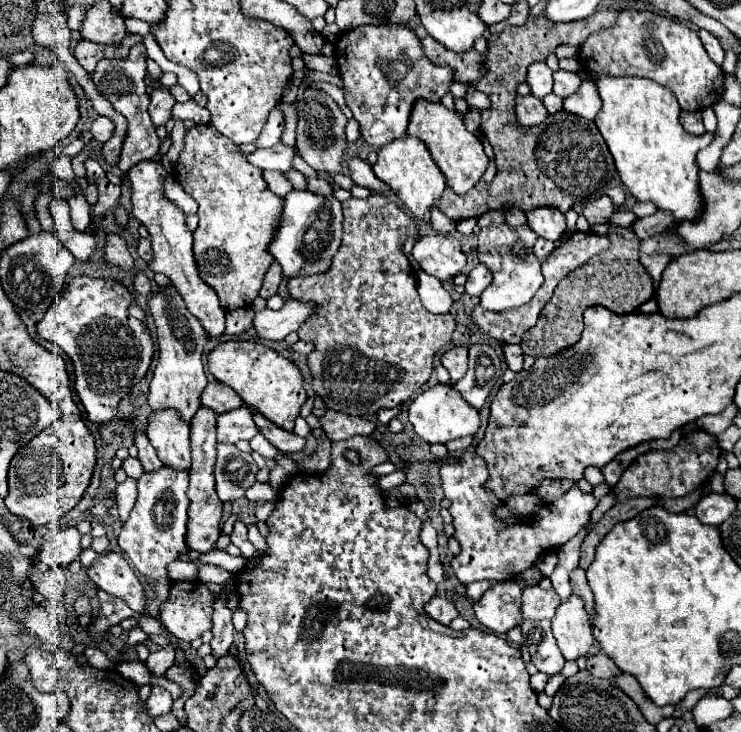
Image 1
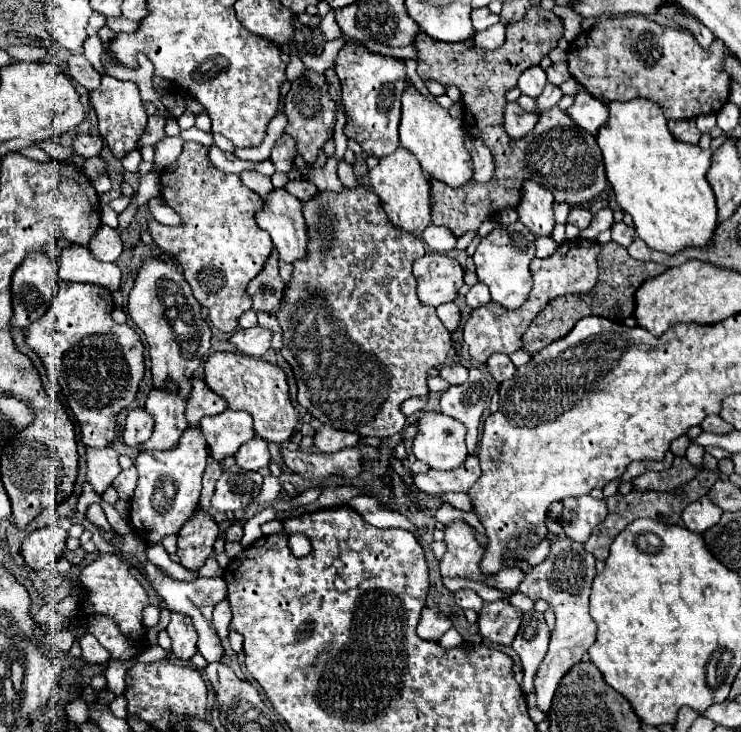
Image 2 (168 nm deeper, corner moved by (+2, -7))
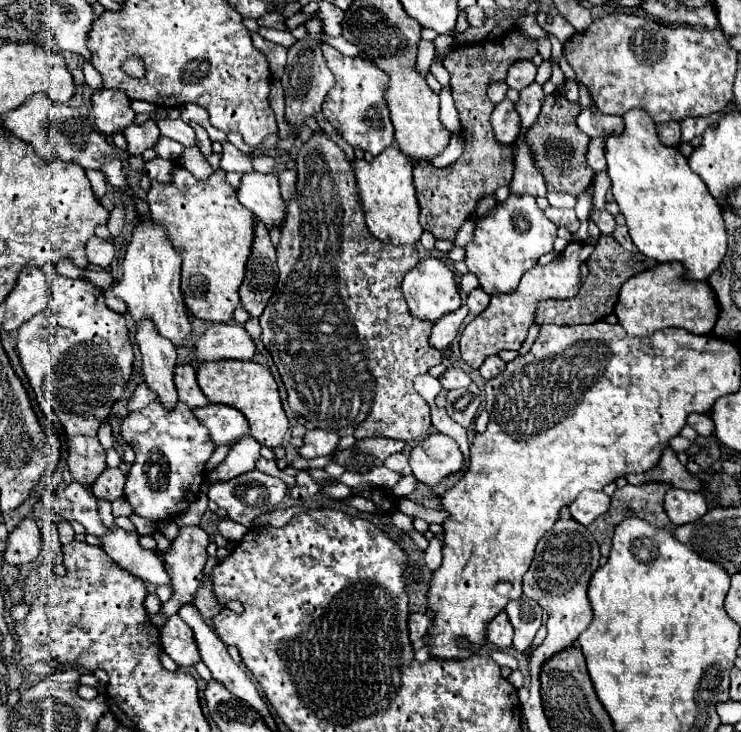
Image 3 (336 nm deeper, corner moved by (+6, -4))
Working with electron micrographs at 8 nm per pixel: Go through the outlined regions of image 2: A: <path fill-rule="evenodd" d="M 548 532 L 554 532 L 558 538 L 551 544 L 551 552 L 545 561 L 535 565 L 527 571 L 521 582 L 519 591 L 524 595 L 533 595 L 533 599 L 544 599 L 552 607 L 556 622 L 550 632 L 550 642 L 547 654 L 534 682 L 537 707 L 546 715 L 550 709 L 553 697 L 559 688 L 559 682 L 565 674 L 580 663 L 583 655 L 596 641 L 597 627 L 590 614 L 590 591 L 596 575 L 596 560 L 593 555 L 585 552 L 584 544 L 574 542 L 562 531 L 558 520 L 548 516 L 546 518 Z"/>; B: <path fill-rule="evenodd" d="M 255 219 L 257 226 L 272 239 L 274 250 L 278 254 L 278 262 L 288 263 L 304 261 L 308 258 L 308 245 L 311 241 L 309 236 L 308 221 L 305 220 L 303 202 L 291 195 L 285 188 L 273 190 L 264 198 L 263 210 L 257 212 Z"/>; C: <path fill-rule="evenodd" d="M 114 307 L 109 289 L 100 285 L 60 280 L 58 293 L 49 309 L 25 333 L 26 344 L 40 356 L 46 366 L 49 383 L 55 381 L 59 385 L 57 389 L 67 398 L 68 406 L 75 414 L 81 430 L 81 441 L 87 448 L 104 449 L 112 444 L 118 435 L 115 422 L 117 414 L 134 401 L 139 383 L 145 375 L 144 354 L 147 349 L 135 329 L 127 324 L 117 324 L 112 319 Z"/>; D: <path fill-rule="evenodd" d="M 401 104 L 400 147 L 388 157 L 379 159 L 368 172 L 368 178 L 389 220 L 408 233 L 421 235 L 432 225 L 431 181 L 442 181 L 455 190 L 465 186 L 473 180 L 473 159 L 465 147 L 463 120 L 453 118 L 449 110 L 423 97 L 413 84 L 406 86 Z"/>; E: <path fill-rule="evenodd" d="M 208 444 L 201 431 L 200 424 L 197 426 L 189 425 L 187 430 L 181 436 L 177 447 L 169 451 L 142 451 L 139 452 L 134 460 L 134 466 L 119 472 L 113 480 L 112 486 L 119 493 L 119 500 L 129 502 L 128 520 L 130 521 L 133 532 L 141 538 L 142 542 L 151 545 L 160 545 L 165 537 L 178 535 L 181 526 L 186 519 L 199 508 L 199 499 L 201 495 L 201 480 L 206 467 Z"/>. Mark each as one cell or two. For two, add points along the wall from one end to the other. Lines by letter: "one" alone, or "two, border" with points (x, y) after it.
A: one
B: one
C: one
D: two, border (400, 146), (404, 146), (414, 156), (422, 170), (432, 179)
E: two, border (134, 466), (137, 471), (137, 479), (129, 501)

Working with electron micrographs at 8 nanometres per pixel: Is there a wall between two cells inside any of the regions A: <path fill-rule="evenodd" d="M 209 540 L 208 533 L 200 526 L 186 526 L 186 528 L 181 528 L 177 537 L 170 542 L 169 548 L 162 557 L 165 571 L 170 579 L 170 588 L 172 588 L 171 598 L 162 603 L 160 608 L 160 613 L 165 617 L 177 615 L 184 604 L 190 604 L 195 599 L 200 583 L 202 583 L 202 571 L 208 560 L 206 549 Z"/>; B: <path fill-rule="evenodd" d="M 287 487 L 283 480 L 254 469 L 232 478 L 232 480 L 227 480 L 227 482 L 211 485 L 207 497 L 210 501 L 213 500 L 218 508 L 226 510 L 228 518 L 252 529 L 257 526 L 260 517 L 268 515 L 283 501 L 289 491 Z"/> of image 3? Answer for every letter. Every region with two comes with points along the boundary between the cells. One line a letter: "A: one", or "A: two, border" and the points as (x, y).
A: one
B: one

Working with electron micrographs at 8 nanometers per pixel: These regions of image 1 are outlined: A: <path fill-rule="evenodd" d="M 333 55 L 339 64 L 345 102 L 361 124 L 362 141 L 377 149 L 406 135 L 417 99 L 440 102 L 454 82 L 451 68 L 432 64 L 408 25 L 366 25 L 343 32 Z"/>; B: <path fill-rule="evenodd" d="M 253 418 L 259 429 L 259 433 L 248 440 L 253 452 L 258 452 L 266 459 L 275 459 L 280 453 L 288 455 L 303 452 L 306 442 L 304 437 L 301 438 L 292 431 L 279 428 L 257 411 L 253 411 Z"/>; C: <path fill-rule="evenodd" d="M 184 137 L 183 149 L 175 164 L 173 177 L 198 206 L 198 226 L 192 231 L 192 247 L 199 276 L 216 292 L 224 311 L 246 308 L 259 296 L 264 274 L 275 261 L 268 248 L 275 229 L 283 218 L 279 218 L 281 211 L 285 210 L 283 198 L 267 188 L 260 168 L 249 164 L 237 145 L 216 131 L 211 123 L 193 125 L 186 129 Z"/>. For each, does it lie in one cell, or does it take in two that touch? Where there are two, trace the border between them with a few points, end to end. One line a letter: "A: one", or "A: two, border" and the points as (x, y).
A: one
B: two, border (259, 433), (270, 443), (279, 453)
C: one

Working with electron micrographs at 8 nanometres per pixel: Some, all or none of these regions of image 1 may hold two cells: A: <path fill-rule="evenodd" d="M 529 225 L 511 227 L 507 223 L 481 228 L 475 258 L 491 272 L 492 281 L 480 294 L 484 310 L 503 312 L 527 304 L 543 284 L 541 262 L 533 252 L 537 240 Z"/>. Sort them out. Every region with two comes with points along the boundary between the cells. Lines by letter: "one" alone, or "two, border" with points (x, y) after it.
A: one

